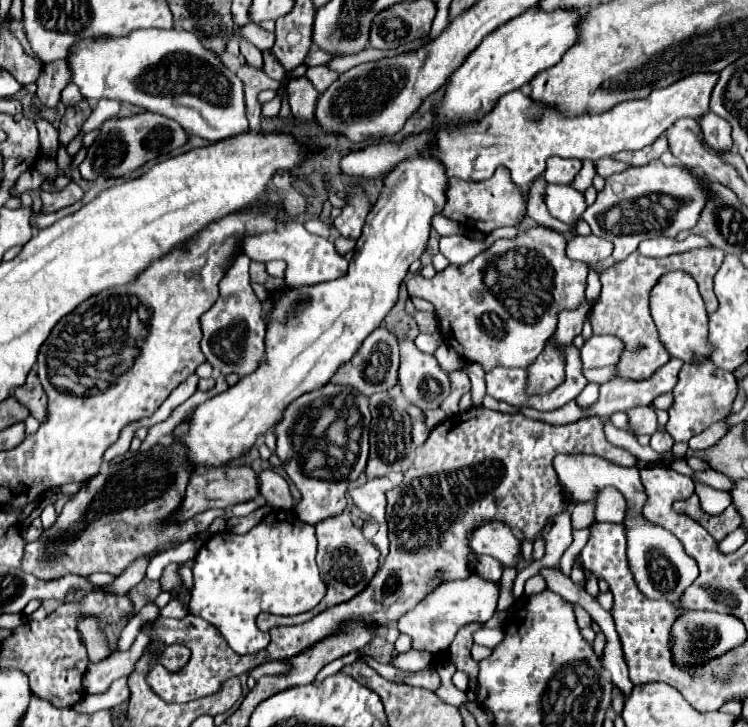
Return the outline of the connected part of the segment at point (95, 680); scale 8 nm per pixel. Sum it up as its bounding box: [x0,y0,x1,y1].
[84,622,154,694]

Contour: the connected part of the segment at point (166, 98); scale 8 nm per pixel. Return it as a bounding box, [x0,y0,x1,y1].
[68,28,250,144]

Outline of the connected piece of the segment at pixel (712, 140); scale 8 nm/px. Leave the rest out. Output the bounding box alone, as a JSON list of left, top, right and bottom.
[698,112,732,152]

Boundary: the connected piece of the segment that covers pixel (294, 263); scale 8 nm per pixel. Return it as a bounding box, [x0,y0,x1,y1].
[244,220,348,288]

